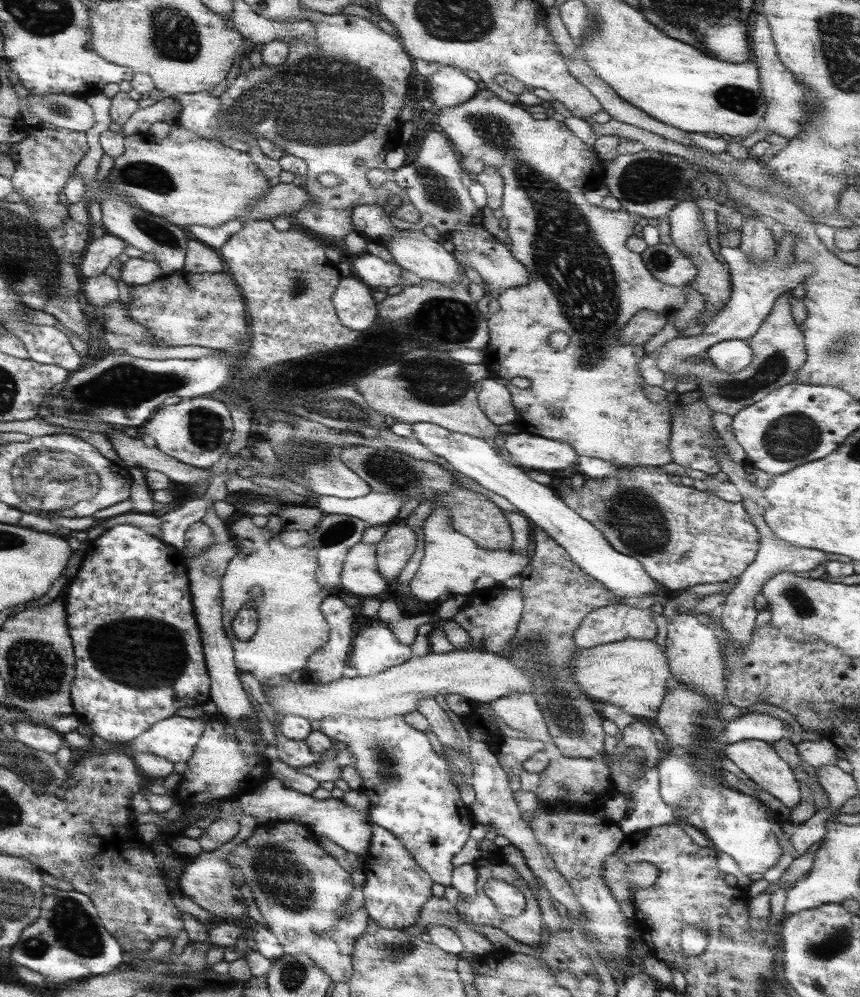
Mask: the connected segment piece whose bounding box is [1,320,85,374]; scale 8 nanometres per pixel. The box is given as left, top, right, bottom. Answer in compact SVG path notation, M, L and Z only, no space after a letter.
M1 322L10 333L24 344L28 358L38 364L55 364L72 374L85 364L72 347L68 336L54 326L26 322Z

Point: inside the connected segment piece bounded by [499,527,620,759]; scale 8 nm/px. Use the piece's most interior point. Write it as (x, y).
(557, 595)

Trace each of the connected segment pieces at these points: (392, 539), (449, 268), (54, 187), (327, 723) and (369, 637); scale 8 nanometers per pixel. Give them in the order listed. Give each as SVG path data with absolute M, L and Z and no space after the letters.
M408 525L390 527L376 544L377 570L395 583L418 544L417 534Z
M422 230L399 231L386 242L386 247L400 268L416 274L421 280L431 280L438 284L452 284L460 281L459 262L454 260L452 254L446 252L442 240L430 239Z
M36 127L28 136L11 145L10 158L15 162L15 172L11 176L14 190L22 196L22 202L35 210L36 218L46 228L62 224L62 217L68 216L68 209L58 200L65 184L75 171L76 165L88 150L85 132L64 128L45 129Z
M394 715L379 719L354 719L348 716L323 718L320 731L335 742L344 742L350 751L351 765L358 771L361 788L370 801L367 814L370 822L390 830L392 834L407 848L410 856L418 866L431 876L431 879L445 887L451 884L453 873L452 858L460 852L470 830L476 826L477 820L472 816L471 808L460 799L459 790L452 783L452 772L448 769L446 759L436 753L433 742L425 733L409 726L404 715Z
M379 621L359 631L353 639L349 666L360 676L372 676L406 662L412 657L411 648L400 644L395 633Z

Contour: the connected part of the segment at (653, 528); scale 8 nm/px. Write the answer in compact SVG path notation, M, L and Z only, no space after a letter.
M634 467L631 468L628 473L610 475L610 477L602 479L586 479L582 488L579 490L573 489L569 482L560 484L557 493L569 508L572 508L580 517L588 520L595 528L598 528L600 533L606 537L606 540L608 540L618 552L636 557L636 560L642 563L646 572L653 578L656 584L659 584L662 590L687 591L688 588L698 586L698 584L724 583L729 578L732 578L732 576L739 577L740 574L745 571L745 568L752 564L759 547L758 530L756 529L756 525L754 525L754 521L752 521L752 517L748 515L748 510L745 505L740 501L732 503L722 500L722 498L714 496L711 492L698 490L697 486L677 486L676 484L672 484L668 477L668 473L662 473L659 469L654 467Z

